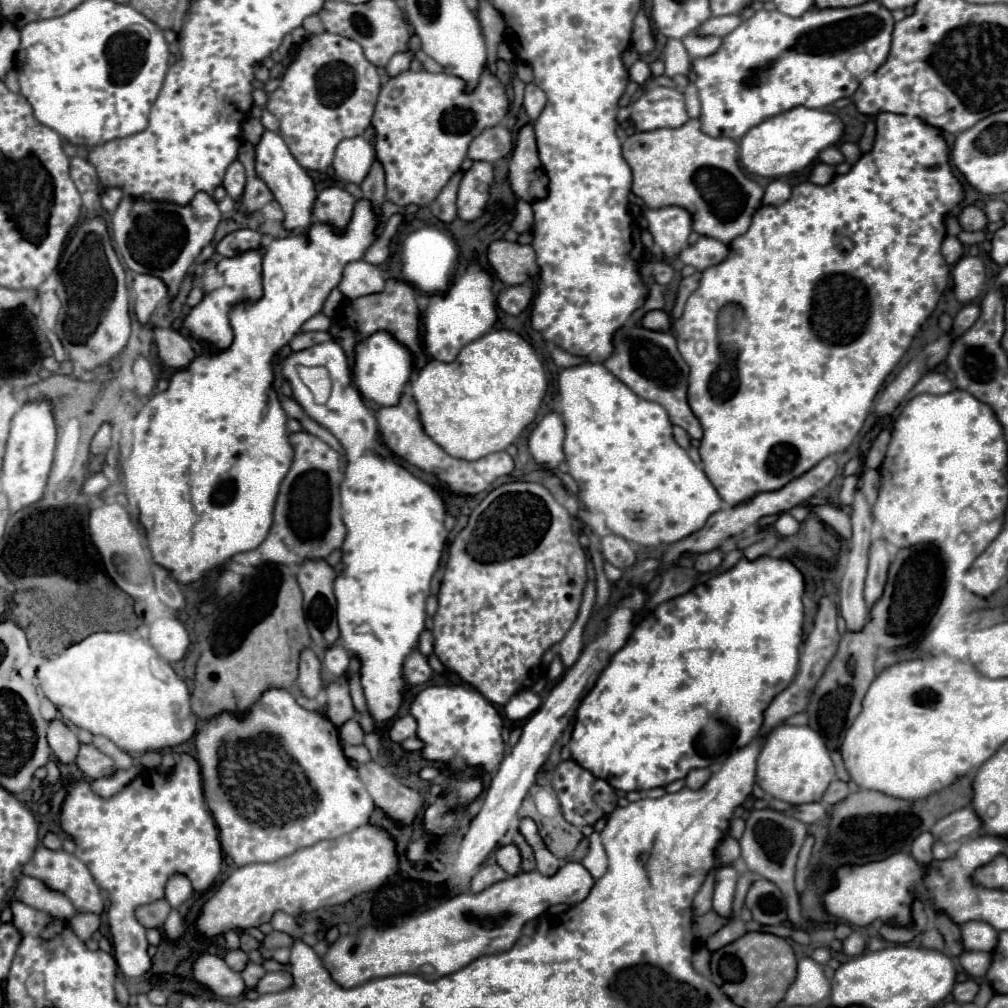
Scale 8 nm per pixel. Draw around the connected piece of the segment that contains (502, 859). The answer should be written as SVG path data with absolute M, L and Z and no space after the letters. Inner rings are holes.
M505 844L495 850L495 862L509 874L515 876L521 870L521 852L515 844Z

